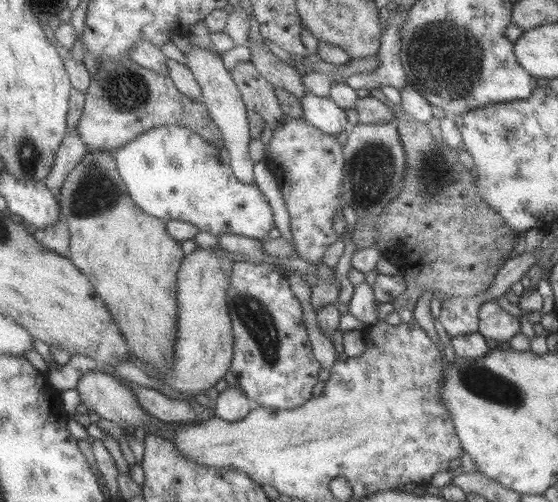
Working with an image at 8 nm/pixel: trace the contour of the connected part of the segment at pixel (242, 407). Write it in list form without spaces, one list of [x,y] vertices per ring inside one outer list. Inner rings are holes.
[[[226,386],[219,391],[214,403],[214,416],[235,422],[250,413],[252,402],[242,391],[242,388]]]

